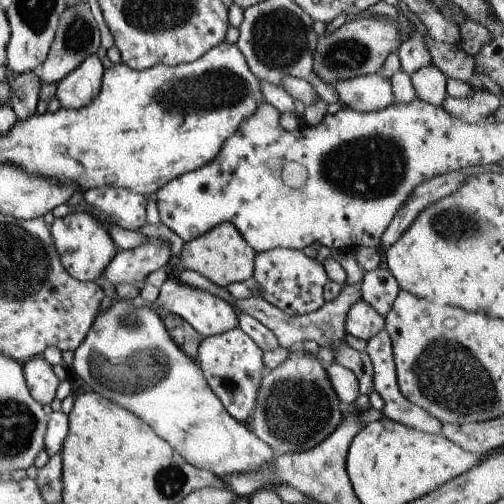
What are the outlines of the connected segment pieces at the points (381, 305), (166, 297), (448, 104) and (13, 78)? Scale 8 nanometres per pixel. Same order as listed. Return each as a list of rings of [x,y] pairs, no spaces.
[[[380,268],[364,272],[357,286],[360,299],[367,302],[379,316],[383,317],[391,310],[391,304],[400,292],[395,278],[388,270]]]
[[[170,273],[169,278],[160,287],[155,305],[161,306],[163,310],[167,310],[170,314],[175,314],[176,317],[180,317],[203,339],[223,334],[227,330],[233,330],[233,328],[238,327],[237,316],[235,316],[232,306],[229,306],[227,302],[223,302],[221,298],[215,298],[209,292],[203,292],[199,288],[191,288],[187,284],[177,282],[177,277],[174,273]]]
[[[473,88],[473,94],[469,98],[455,99],[447,95],[442,108],[462,122],[478,123],[493,115],[498,106],[499,100],[494,94],[490,94],[486,89]]]
[[[6,70],[6,80],[9,82],[9,106],[17,120],[25,120],[35,113],[38,102],[37,92],[40,84],[36,72],[27,74],[11,74],[11,70]]]

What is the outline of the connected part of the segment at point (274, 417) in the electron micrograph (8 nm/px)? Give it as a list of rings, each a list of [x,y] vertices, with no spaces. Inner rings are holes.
[[[299,346],[292,348],[287,356],[282,364],[263,373],[251,414],[251,432],[275,455],[314,448],[340,424],[343,413],[321,362]]]

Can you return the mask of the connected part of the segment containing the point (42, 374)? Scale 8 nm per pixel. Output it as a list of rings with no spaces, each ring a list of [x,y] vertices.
[[[36,355],[22,365],[22,372],[31,398],[41,407],[49,405],[55,398],[60,382],[53,374],[52,367],[41,356]]]

